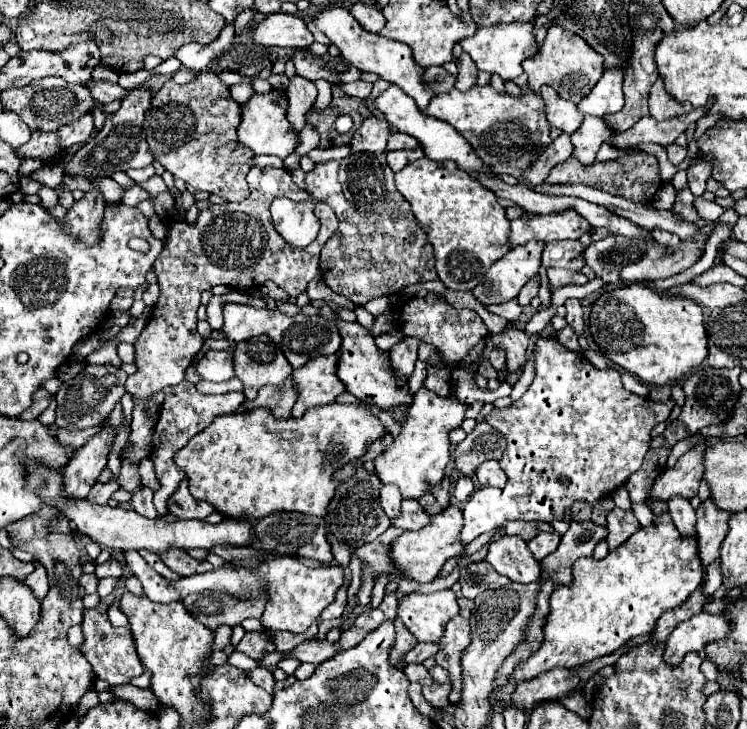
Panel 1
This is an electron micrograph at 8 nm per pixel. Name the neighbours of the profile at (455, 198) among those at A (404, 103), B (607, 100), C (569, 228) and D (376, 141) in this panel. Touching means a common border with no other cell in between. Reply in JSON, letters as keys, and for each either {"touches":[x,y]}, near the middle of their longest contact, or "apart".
{"A":{"touches":[453,160]},"B":"apart","C":{"touches":[507,236]},"D":"apart"}

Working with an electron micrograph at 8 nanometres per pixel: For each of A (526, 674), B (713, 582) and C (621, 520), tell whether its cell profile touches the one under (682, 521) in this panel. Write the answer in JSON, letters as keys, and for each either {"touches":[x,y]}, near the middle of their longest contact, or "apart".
{"A":{"touches":[678,530]},"B":"apart","C":"apart"}

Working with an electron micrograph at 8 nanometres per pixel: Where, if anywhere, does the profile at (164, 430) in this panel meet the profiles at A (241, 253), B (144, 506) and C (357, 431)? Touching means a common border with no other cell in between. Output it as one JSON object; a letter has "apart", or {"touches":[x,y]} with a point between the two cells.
{"A":{"touches":[151,438]},"B":{"touches":[154,504]},"C":{"touches":[193,437]}}

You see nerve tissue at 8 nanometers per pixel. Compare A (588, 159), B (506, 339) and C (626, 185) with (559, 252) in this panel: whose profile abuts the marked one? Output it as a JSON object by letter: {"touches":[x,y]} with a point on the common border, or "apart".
{"A":"apart","B":"apart","C":"apart"}

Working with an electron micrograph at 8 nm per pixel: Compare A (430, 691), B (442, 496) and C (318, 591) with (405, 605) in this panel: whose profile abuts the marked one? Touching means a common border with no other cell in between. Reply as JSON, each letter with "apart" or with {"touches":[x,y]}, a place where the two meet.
{"A":"apart","B":"apart","C":"apart"}

